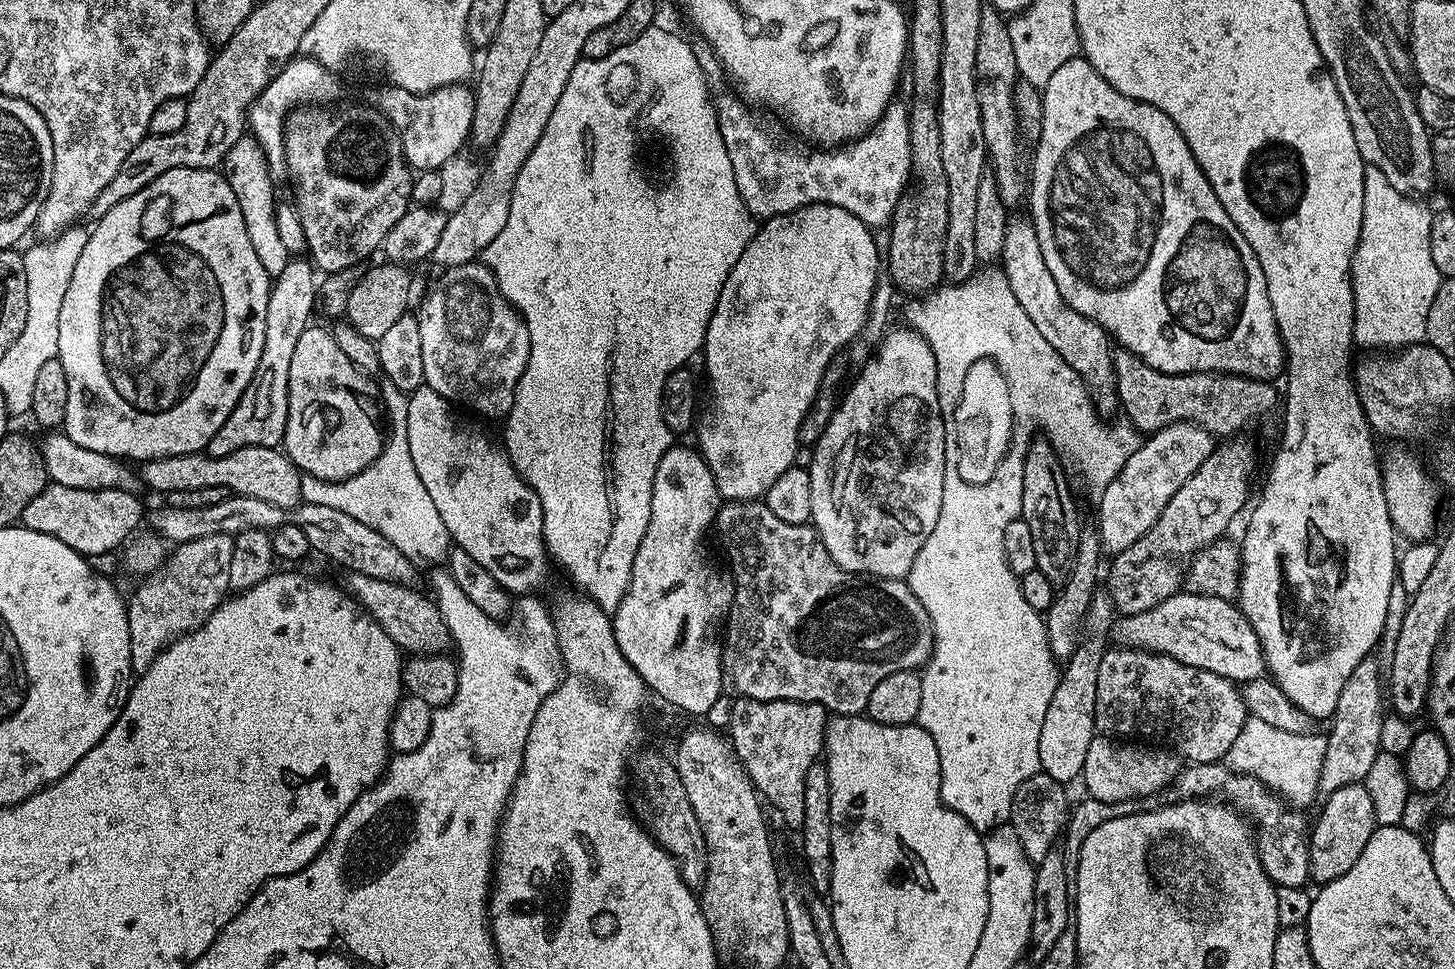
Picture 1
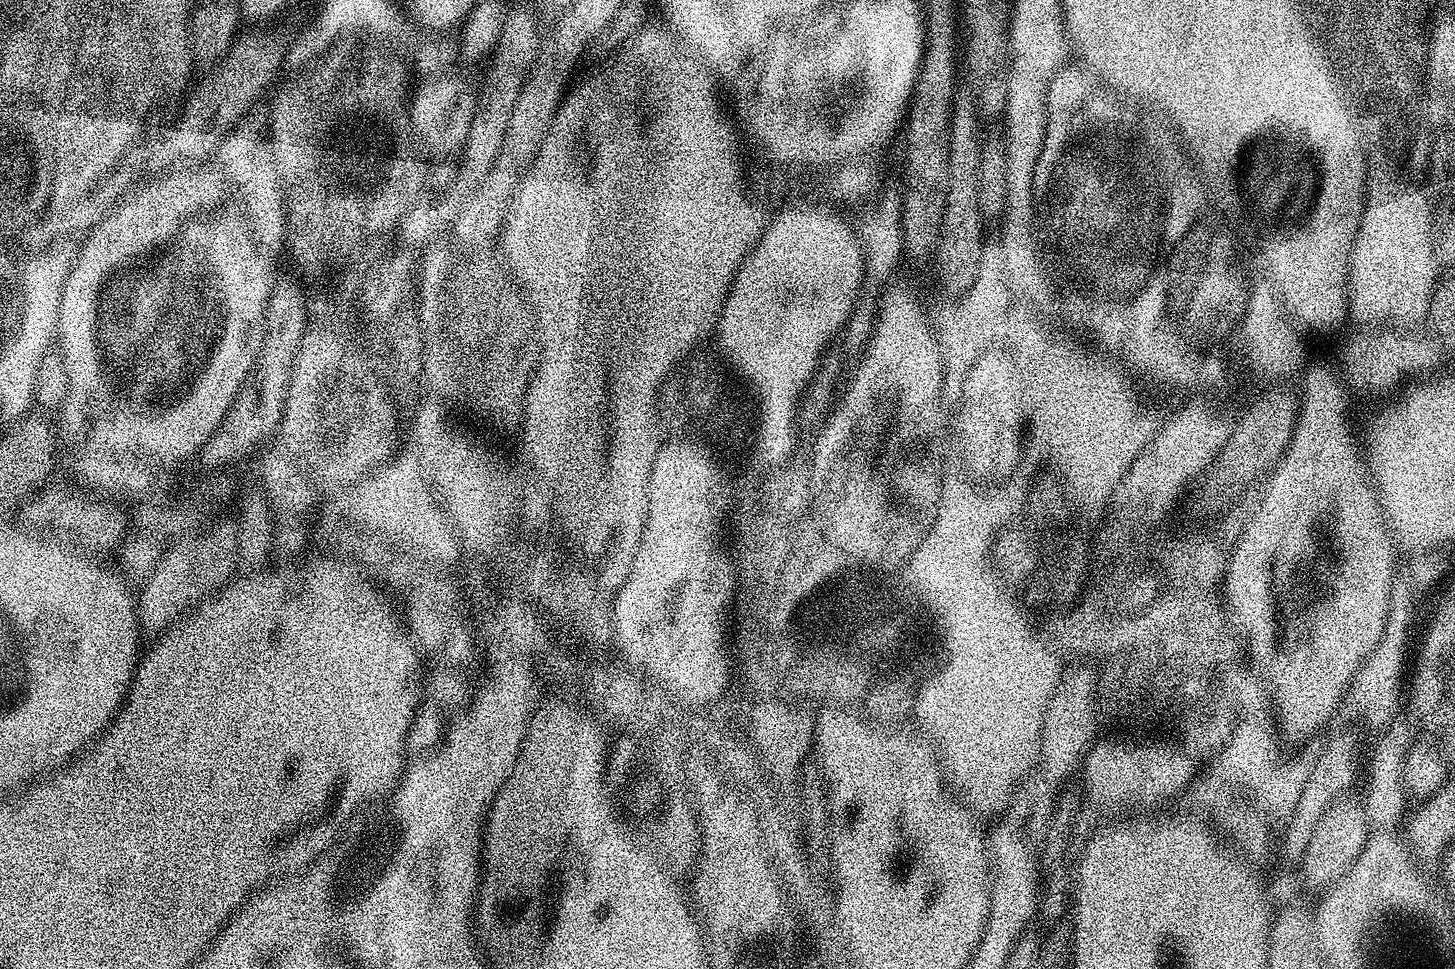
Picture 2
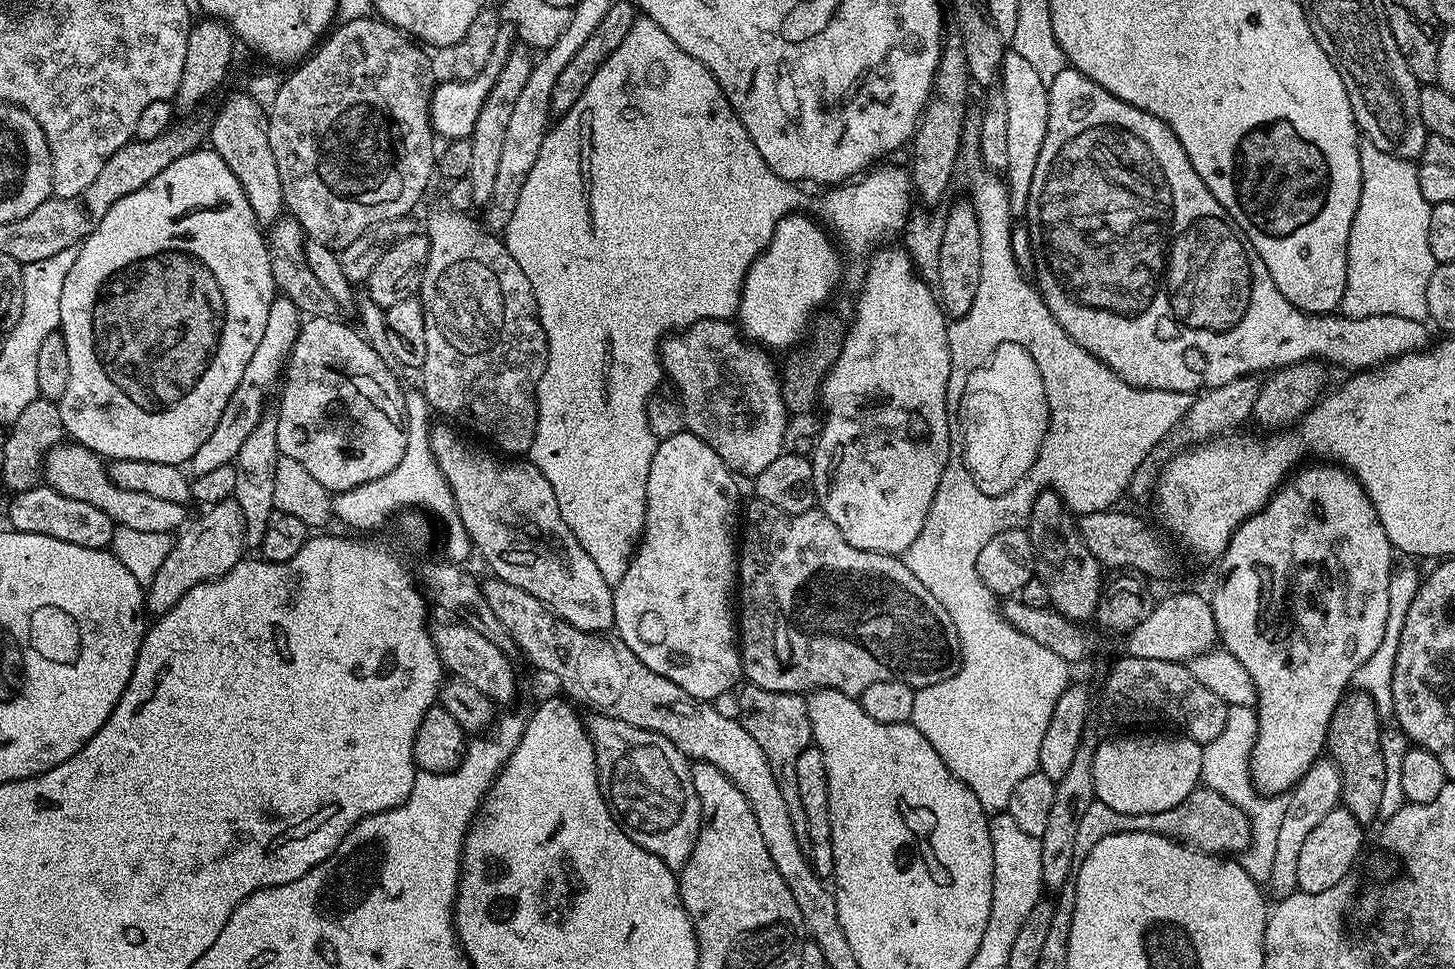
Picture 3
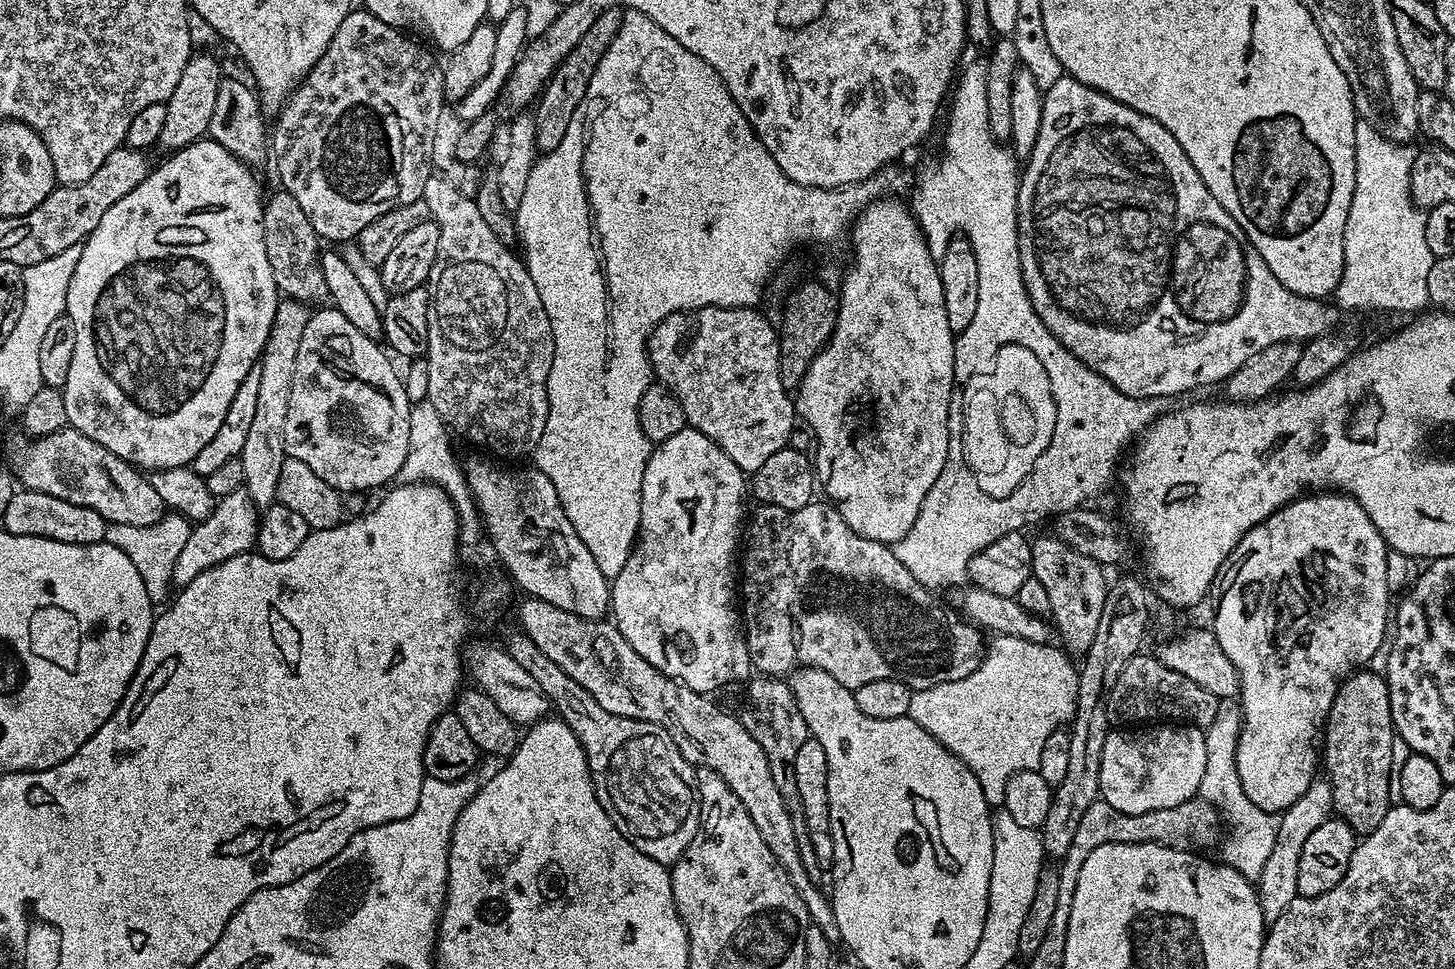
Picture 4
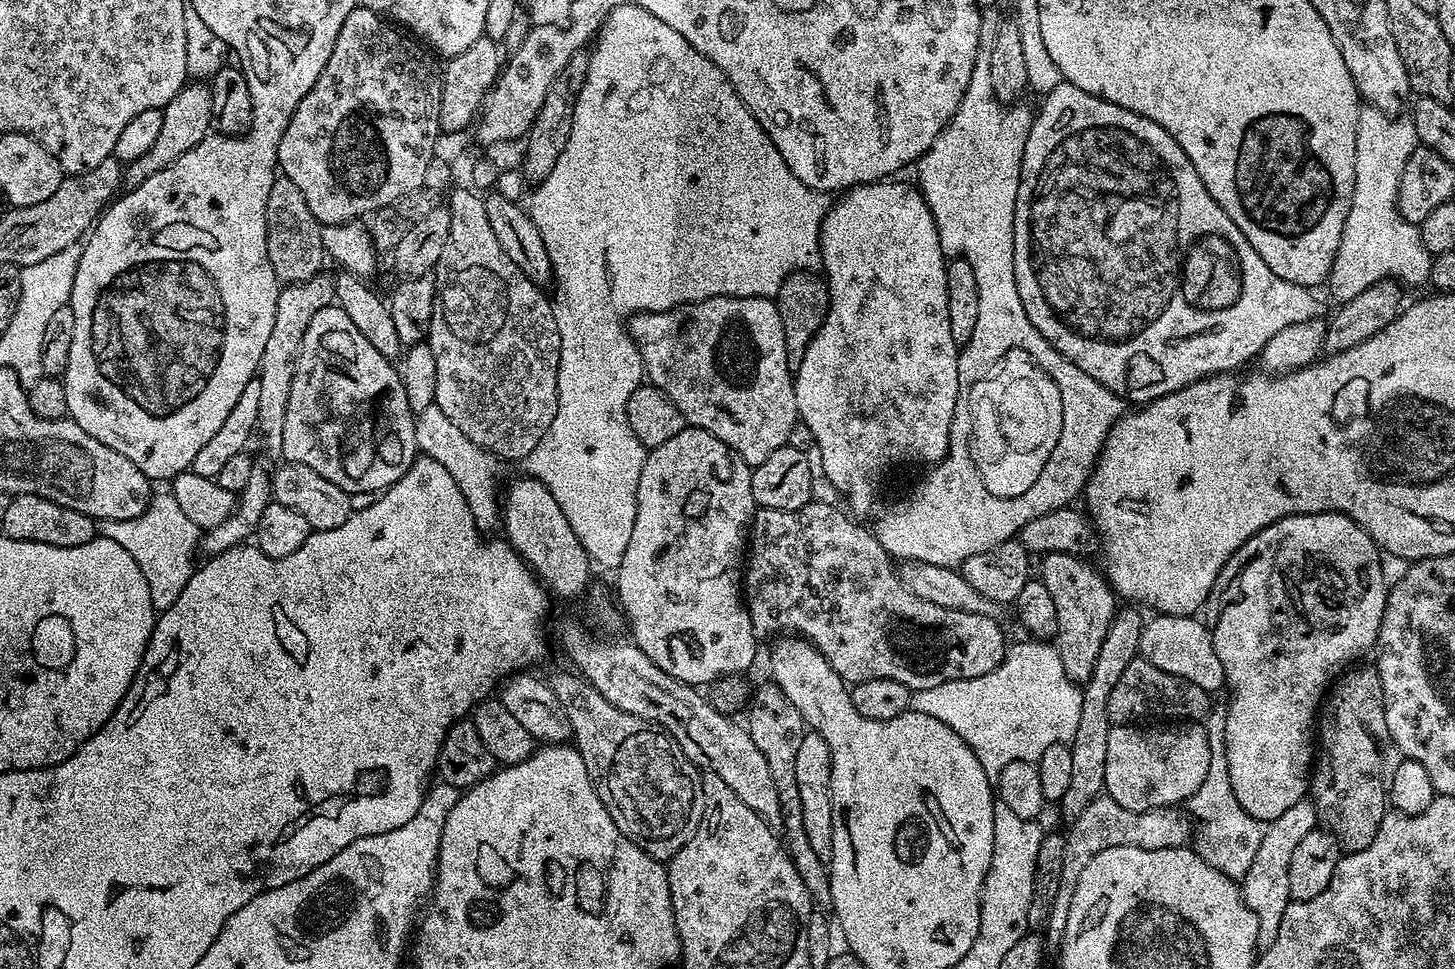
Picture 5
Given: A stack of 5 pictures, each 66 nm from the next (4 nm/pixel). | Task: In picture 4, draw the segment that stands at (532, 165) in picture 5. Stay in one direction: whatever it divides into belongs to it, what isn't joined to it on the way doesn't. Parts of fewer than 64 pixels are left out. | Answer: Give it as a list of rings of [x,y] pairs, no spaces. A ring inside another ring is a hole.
[[[606,8],[602,14],[596,16],[596,21],[590,26],[590,30],[586,30],[586,34],[582,34],[582,42],[578,42],[578,46],[574,46],[574,50],[570,50],[570,54],[566,54],[566,58],[562,58],[562,62],[549,76],[544,91],[540,93],[534,106],[534,109],[536,108],[536,112],[534,111],[536,147],[541,153],[554,151],[562,142],[562,134],[566,134],[566,130],[570,126],[570,118],[574,114],[578,102],[582,102],[582,98],[586,98],[590,78],[594,78],[594,70],[598,70],[598,62],[602,58],[602,54],[606,54],[610,42],[614,42],[623,21],[624,12],[621,9]]]

